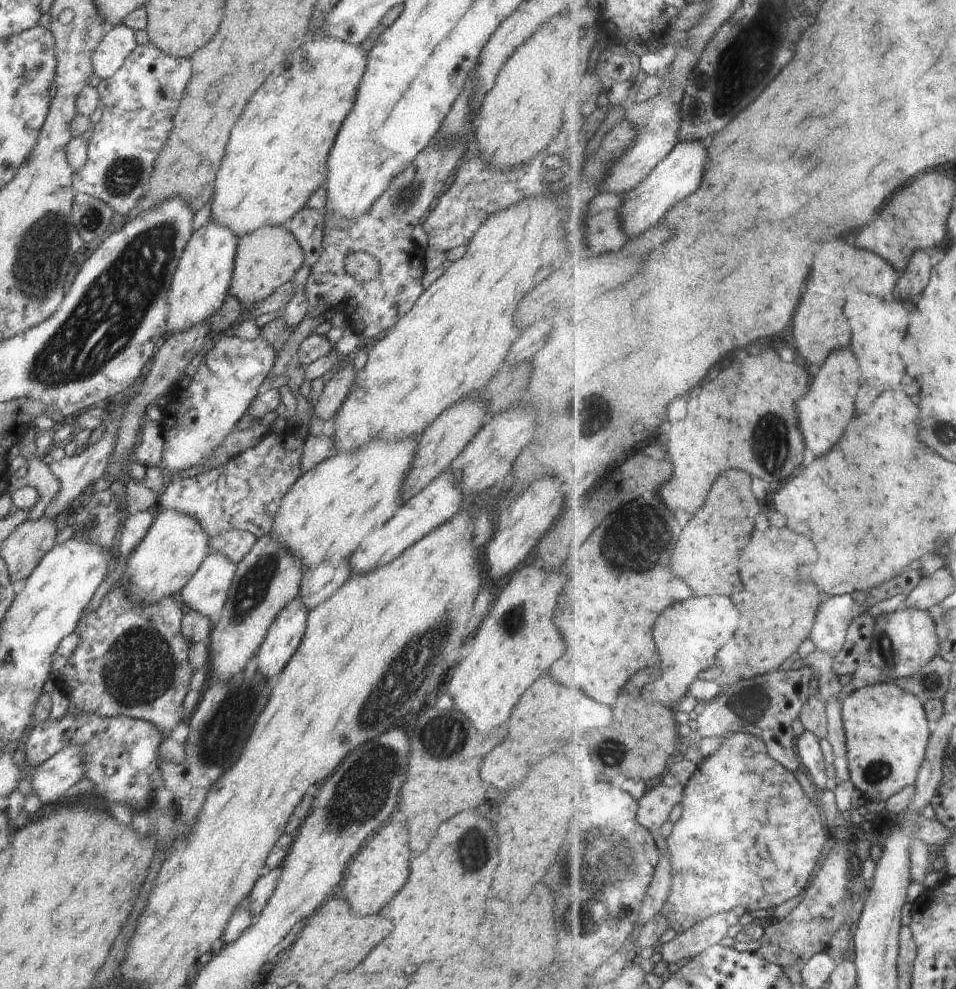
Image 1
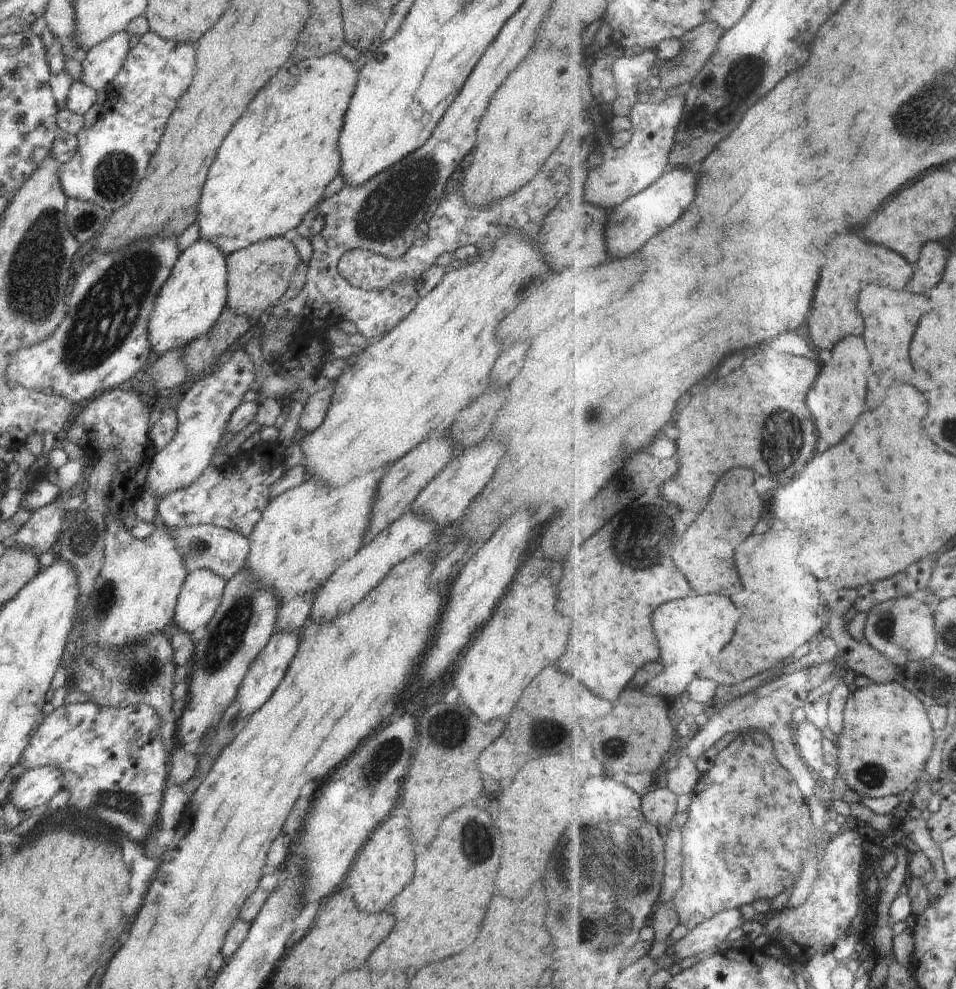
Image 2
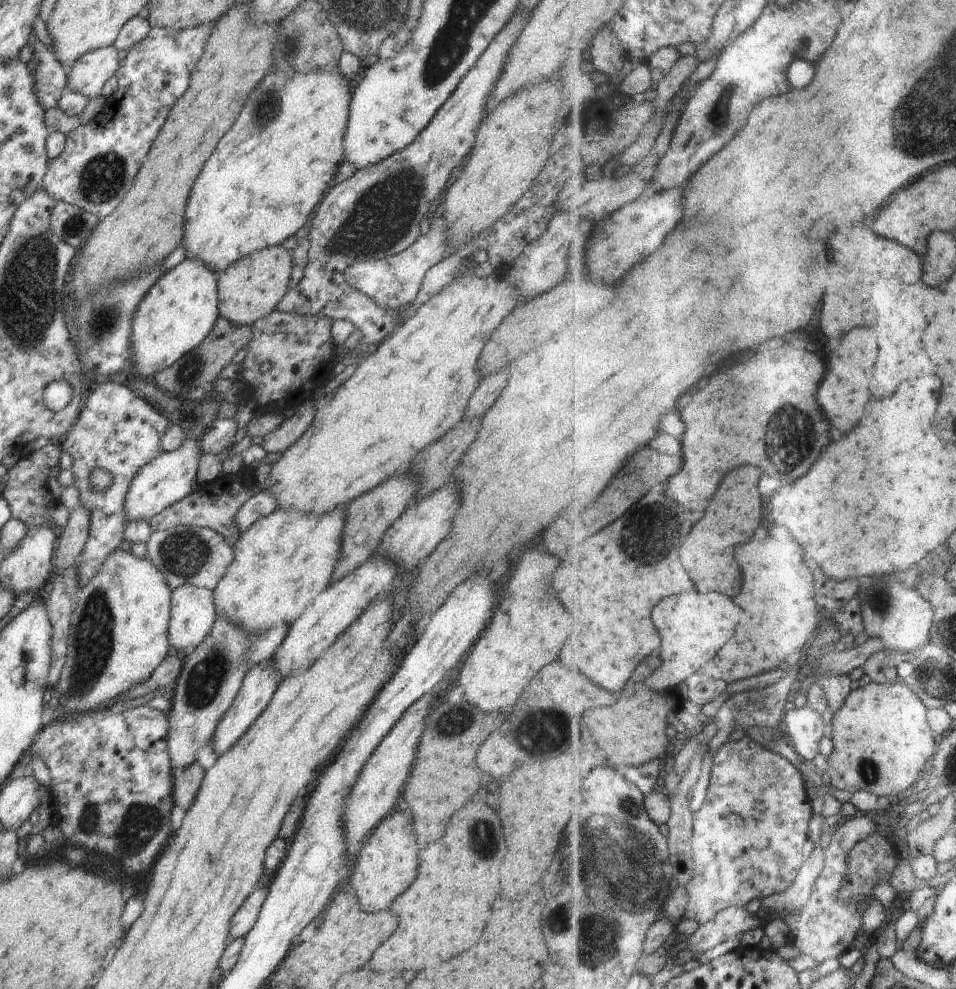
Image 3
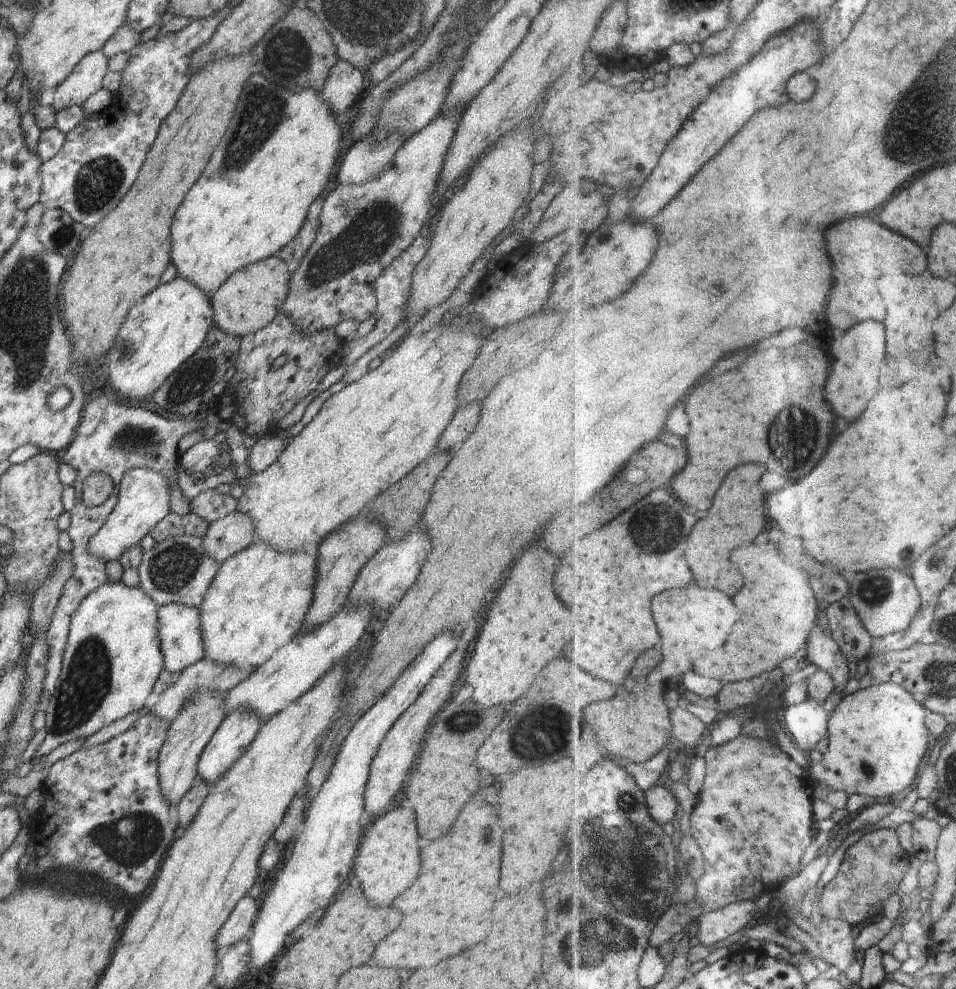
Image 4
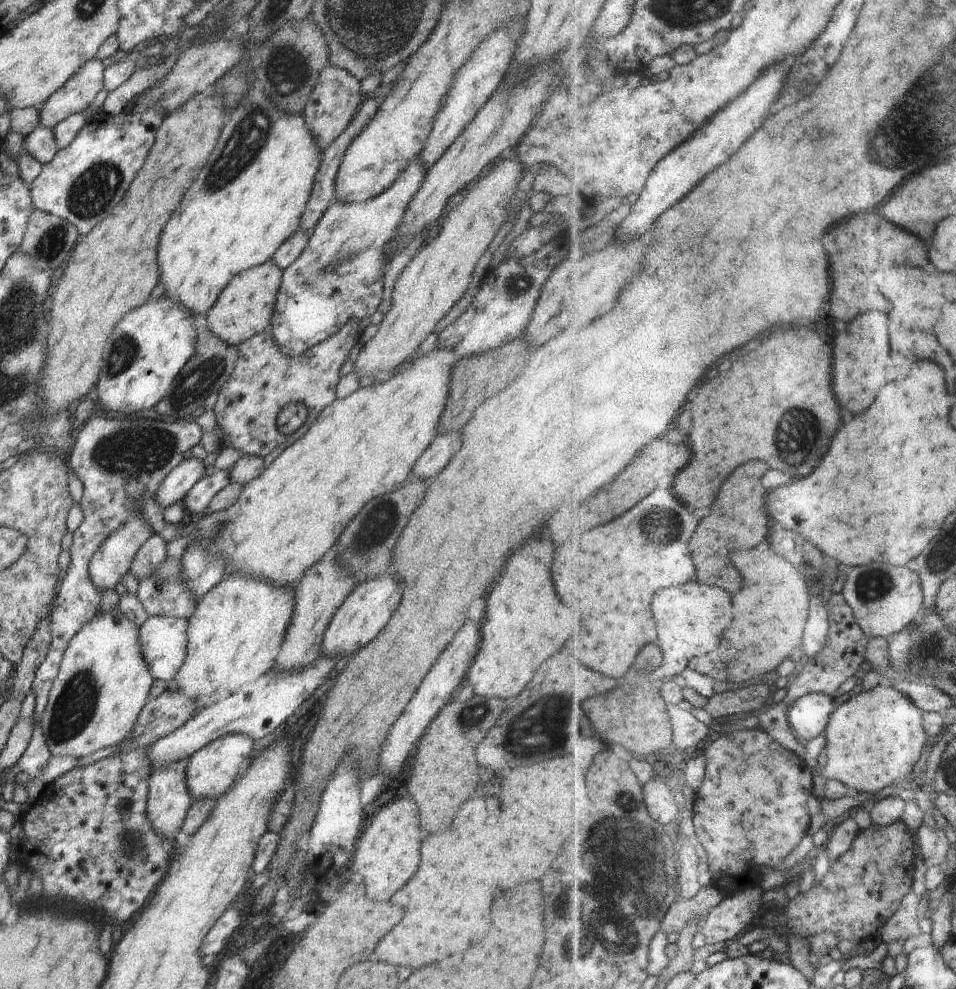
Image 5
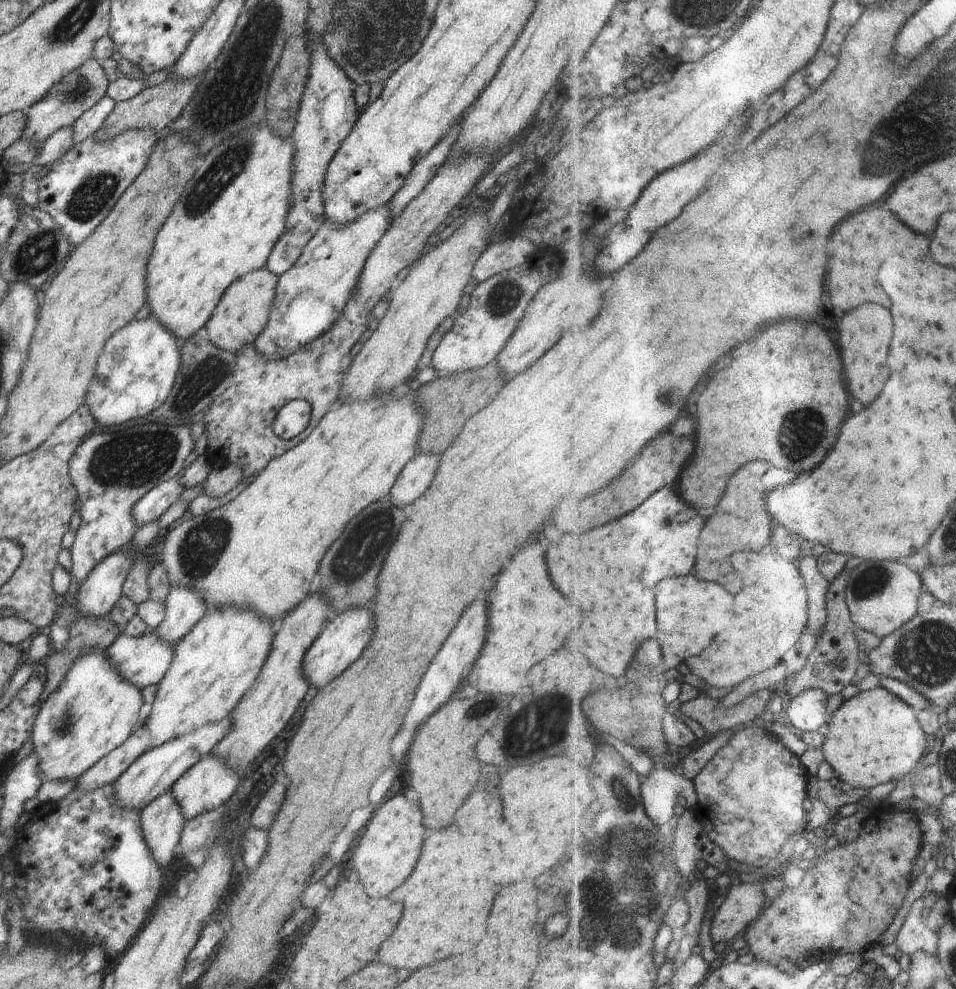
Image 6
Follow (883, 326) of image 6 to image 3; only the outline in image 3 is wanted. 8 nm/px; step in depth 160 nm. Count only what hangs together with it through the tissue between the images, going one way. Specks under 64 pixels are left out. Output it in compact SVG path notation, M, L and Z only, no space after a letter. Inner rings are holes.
M860 328L852 330L852 334L848 334L848 338L842 342L842 346L830 354L828 378L820 390L820 404L824 406L830 420L842 432L854 430L866 416L866 406L872 400L870 388L874 380L874 366L878 362L878 352L880 352L878 330Z

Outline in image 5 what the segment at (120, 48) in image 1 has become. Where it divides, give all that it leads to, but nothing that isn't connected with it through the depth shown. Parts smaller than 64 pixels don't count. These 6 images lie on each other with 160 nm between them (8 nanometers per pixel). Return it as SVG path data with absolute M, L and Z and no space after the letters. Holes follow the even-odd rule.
M93 59L86 62L80 70L78 70L76 74L64 84L64 86L62 86L57 92L54 92L54 94L45 101L42 110L39 111L41 127L53 130L56 124L66 120L68 116L86 112L90 104L94 102L94 99L104 87L104 71L104 64L99 59Z

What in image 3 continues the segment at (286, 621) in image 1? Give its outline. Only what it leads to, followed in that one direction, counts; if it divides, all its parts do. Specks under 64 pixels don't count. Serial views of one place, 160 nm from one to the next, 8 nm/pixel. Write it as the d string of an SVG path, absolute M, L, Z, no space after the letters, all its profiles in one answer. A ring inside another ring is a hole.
M273 658L270 661L260 663L252 667L243 678L242 686L236 698L232 701L231 707L224 713L221 721L218 723L212 737L213 749L216 756L228 752L239 740L246 734L246 731L252 723L264 712L270 699L278 685L280 684L279 674L273 666Z

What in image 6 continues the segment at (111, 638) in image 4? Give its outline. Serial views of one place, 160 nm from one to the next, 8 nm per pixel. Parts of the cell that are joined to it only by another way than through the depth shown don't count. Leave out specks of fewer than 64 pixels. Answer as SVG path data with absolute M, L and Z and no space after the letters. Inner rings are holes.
M106 648L76 658L58 688L42 703L31 733L42 783L79 778L106 754L122 746L141 721L145 705L142 690L122 678Z

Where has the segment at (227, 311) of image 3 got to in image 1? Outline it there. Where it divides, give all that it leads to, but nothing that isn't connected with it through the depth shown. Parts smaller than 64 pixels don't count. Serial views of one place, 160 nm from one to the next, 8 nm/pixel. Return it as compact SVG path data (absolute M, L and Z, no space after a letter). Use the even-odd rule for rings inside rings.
M284 225L260 227L238 239L229 294L244 304L246 310L254 308L283 284L292 281L304 262L302 247Z

